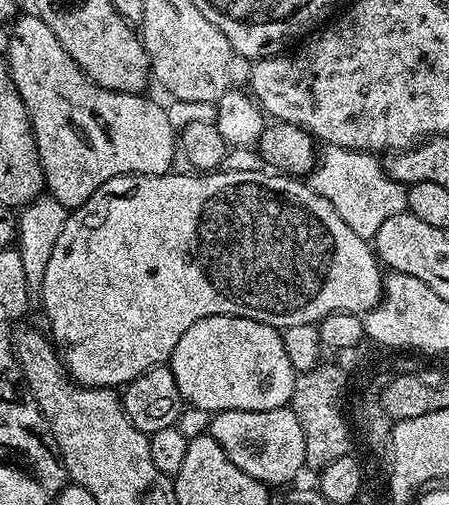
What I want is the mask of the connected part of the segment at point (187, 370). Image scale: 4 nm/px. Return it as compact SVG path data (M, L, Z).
M207 316L207 320L191 324L191 328L183 332L179 344L175 344L175 352L170 356L167 365L175 376L175 384L179 384L182 399L188 405L210 412L270 410L289 406L293 400L293 389L298 375L291 368L291 360L287 360L287 348L283 348L281 330L278 327L231 316Z

